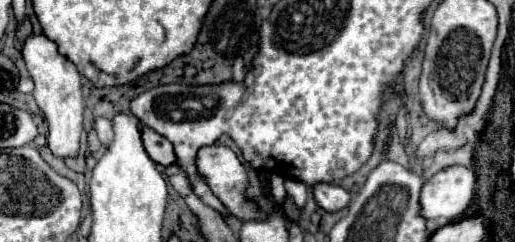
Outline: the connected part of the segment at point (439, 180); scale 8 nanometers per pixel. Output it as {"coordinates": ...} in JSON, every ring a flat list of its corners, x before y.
{"coordinates":[[451,166,439,170,429,178,419,196,419,216,443,218,445,222,459,220,469,208,475,192,475,174,463,166]]}

